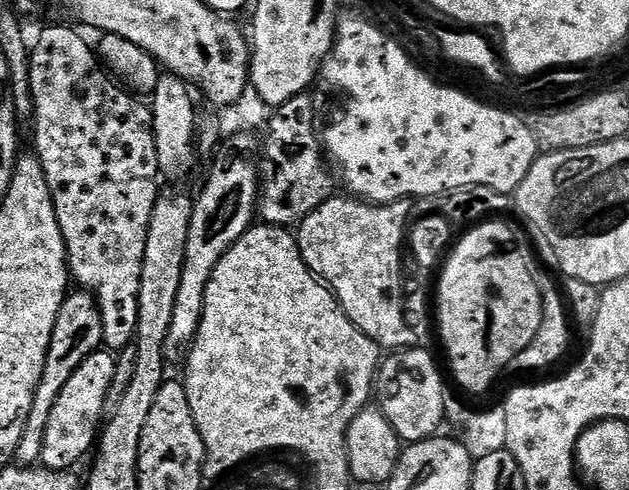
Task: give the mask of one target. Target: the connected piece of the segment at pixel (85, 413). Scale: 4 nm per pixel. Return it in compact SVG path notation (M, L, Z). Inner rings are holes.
M110 350L94 351L65 381L65 389L57 397L53 405L53 413L49 413L49 425L43 438L42 466L49 471L65 471L74 468L74 463L94 448L97 443L97 432L104 422L106 393L109 392L110 382L113 381L116 356Z

